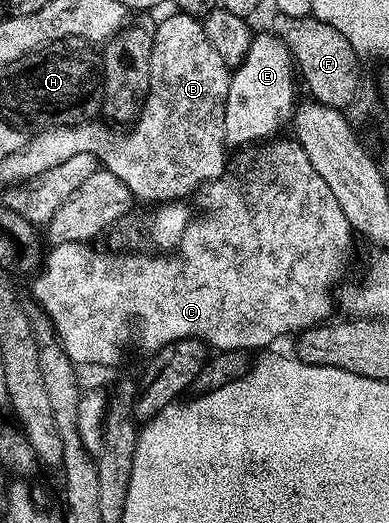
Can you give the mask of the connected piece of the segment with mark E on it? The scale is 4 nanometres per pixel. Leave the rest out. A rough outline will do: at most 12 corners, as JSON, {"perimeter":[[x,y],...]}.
{"perimeter":[[254,33],[230,90],[233,148],[276,139],[299,105],[287,44]]}

